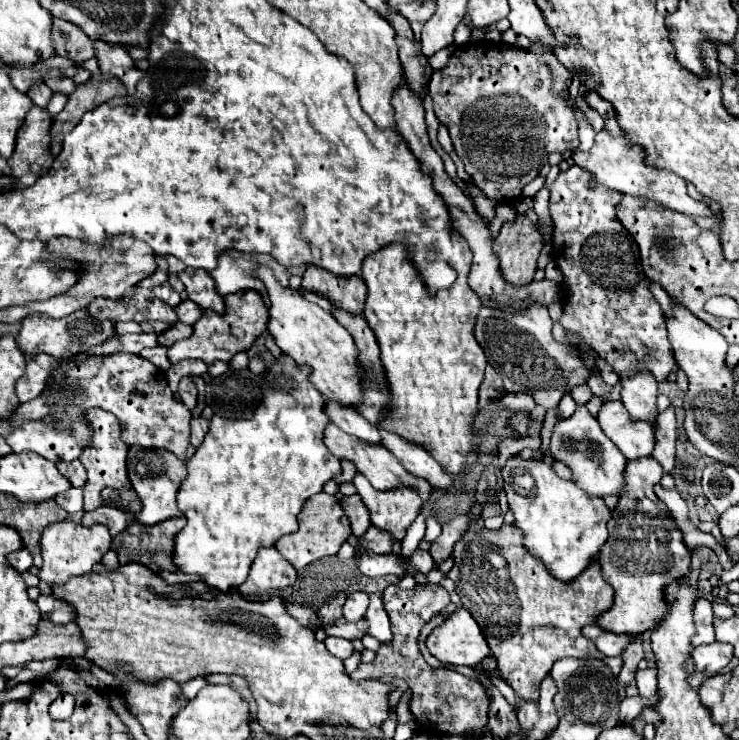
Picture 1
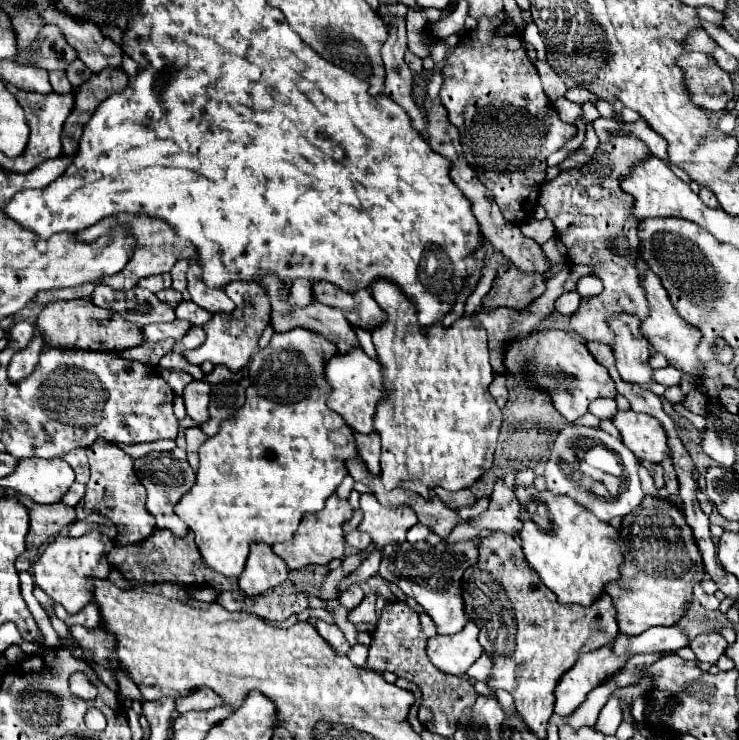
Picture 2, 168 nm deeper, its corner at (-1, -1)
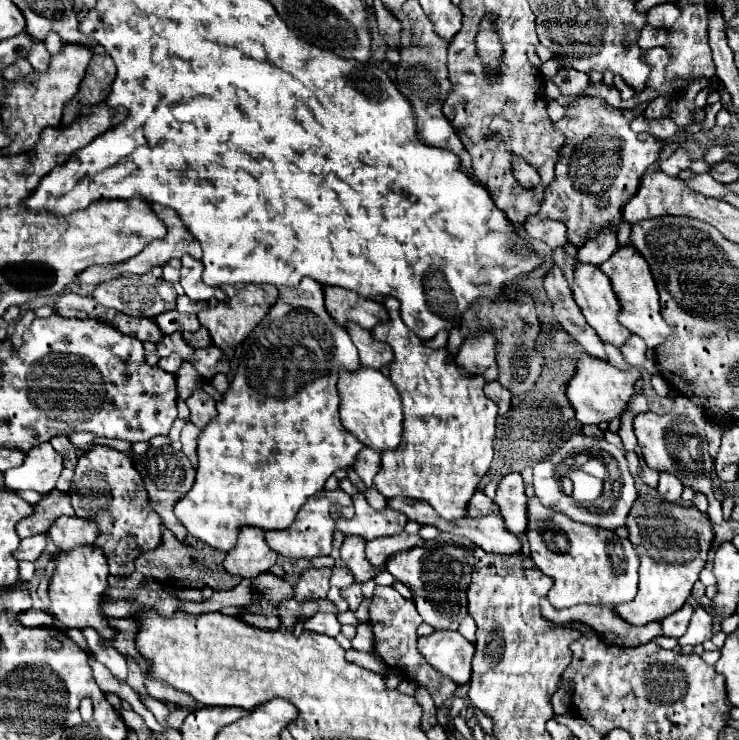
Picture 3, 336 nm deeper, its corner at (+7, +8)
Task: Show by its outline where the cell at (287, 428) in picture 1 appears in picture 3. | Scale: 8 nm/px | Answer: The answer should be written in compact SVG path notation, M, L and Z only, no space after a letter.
M304 277L304 281L296 287L296 289L288 289L288 287L280 287L280 295L278 301L274 303L274 307L268 311L268 315L256 325L256 329L244 339L242 343L242 357L238 361L238 369L236 375L230 383L230 389L224 393L224 397L218 401L218 415L202 429L200 437L198 437L198 469L196 469L196 483L192 487L192 491L186 493L184 499L180 499L174 507L176 517L180 519L180 523L188 529L190 535L198 537L200 541L222 549L222 551L230 551L236 545L236 537L238 537L238 527L242 525L250 525L250 527L260 527L264 531L272 531L272 529L286 529L288 525L292 525L292 521L296 519L298 509L306 503L308 497L312 497L314 493L318 493L326 479L336 471L336 469L348 469L352 467L352 461L356 457L356 453L364 447L360 445L360 441L356 441L356 437L352 437L340 423L340 395L338 395L338 373L340 371L358 371L360 369L360 357L358 357L358 349L354 347L350 335L346 333L344 327L340 327L326 311L324 307L324 287L318 281L312 281L310 277Z

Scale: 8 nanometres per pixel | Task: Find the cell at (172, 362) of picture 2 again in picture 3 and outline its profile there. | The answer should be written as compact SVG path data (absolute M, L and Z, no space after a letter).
M172 353L170 357L162 357L160 361L158 361L158 365L162 367L162 369L166 369L166 371L170 371L170 373L176 373L178 369L180 369L180 357L176 357L176 353Z

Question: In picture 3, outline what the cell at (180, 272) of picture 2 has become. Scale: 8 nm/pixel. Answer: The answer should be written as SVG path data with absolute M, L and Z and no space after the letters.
M170 259L164 267L162 267L162 279L176 283L178 281L178 273L180 273L180 259Z

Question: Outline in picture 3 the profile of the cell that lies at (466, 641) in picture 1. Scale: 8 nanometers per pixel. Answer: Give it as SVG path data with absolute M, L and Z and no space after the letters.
M434 631L432 635L418 637L418 649L436 671L448 675L456 685L470 681L474 645L458 631Z

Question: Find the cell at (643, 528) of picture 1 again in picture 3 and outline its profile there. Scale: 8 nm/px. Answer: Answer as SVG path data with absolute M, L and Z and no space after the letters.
M650 495L634 501L626 527L640 557L640 587L636 601L618 605L616 613L620 613L628 623L646 625L660 621L686 603L692 585L698 581L698 575L706 565L710 543L714 541L714 527L710 517L696 507L680 507Z

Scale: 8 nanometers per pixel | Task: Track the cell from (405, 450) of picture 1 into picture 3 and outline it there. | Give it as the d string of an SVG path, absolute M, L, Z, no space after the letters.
M476 491L470 505L468 505L470 517L484 517L486 513L498 513L498 511L500 511L498 505L490 497L486 497L482 491Z

